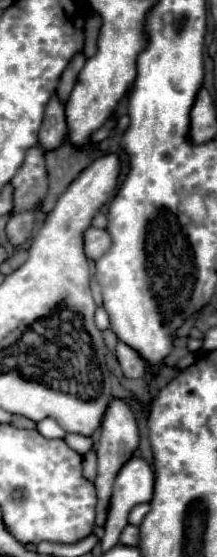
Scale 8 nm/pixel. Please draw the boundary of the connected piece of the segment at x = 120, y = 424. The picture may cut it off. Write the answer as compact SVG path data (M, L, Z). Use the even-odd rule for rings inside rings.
M113 398L109 402L105 418L103 418L103 426L101 426L101 434L99 434L99 448L97 448L97 464L99 464L99 472L97 472L97 480L95 480L95 488L97 488L97 496L99 496L97 524L105 522L105 508L109 506L111 486L113 486L117 470L131 458L131 454L135 452L137 446L139 446L139 428L137 428L135 414L125 400Z

